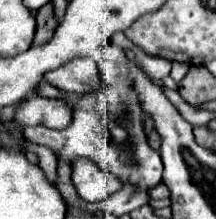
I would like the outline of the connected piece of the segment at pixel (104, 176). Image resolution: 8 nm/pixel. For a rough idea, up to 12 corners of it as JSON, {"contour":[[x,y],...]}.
{"contour":[[86,157],[72,161],[72,185],[84,201],[104,201],[122,185]]}

